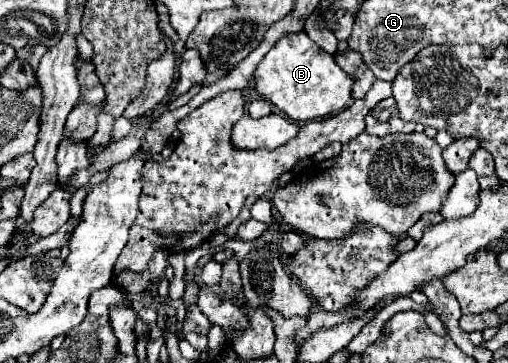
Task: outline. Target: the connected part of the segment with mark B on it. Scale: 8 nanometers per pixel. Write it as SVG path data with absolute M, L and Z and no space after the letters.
M304 31L288 33L274 43L252 75L252 89L262 99L268 99L280 113L298 123L340 113L352 101L350 75L336 65L334 55L318 49Z

